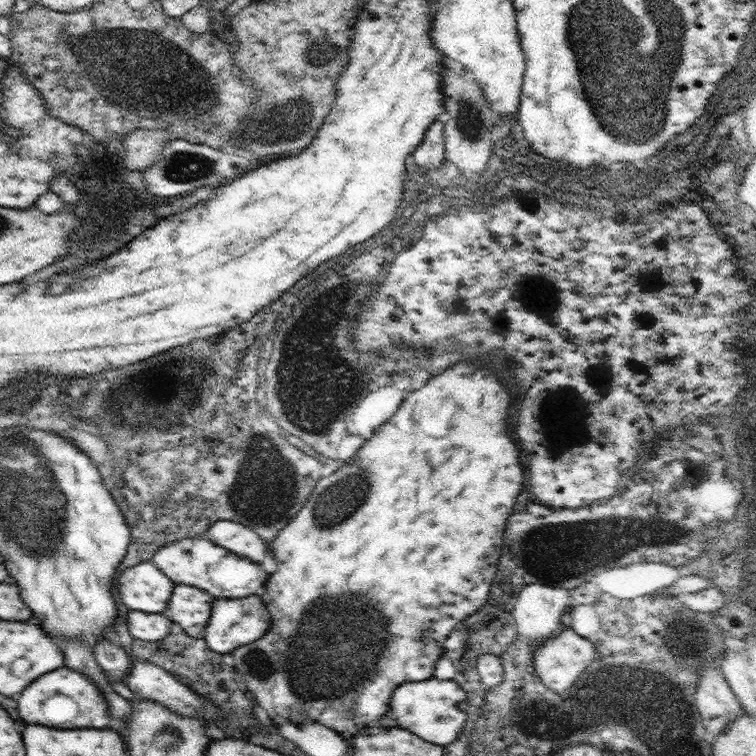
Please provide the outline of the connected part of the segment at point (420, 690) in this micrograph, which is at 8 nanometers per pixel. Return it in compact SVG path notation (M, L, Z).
M429 678L422 682L406 682L394 690L390 700L390 710L396 716L398 726L414 732L422 740L434 742L438 746L446 747L454 742L463 730L467 719L467 694L454 680L440 680Z

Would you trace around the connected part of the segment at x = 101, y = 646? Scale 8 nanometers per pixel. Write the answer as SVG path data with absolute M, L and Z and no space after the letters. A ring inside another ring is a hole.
M110 639L99 640L93 647L95 659L105 676L113 678L116 682L123 682L131 669L131 657L120 646L114 645Z

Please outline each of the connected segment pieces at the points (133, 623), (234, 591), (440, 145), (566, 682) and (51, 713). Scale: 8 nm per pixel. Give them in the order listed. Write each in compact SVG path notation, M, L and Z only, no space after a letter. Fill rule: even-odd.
M130 609L127 625L134 638L156 642L170 634L172 622L163 613L142 612Z
M206 536L196 538L196 540L188 538L188 540L172 542L172 544L160 548L151 561L175 585L189 584L209 592L215 598L242 598L252 596L252 594L264 594L266 579L269 576L260 563L237 556L226 548L214 544Z
M436 119L428 127L424 139L422 139L415 152L410 155L409 160L426 169L442 166L442 163L446 160L444 126L444 123Z
M564 630L535 650L533 663L543 686L556 692L570 688L594 660L594 645L576 630Z
M65 664L62 668L48 672L28 684L24 688L20 700L18 700L18 712L22 720L30 724L42 724L44 726L64 728L117 728L116 722L110 716L109 706L102 692L86 674L68 668Z

